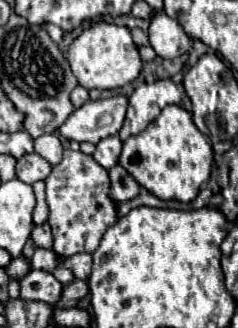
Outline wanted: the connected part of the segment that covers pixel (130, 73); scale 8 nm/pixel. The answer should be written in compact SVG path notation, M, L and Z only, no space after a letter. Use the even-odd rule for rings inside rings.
M98 22L92 28L84 30L70 46L68 50L68 62L78 78L80 86L92 90L114 90L122 88L128 82L136 80L142 70L142 58L138 54L138 46L134 44L130 30L106 22Z

